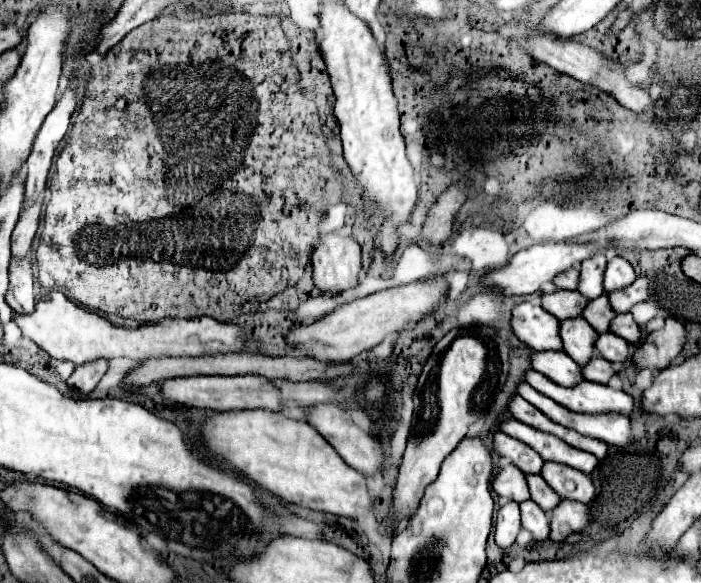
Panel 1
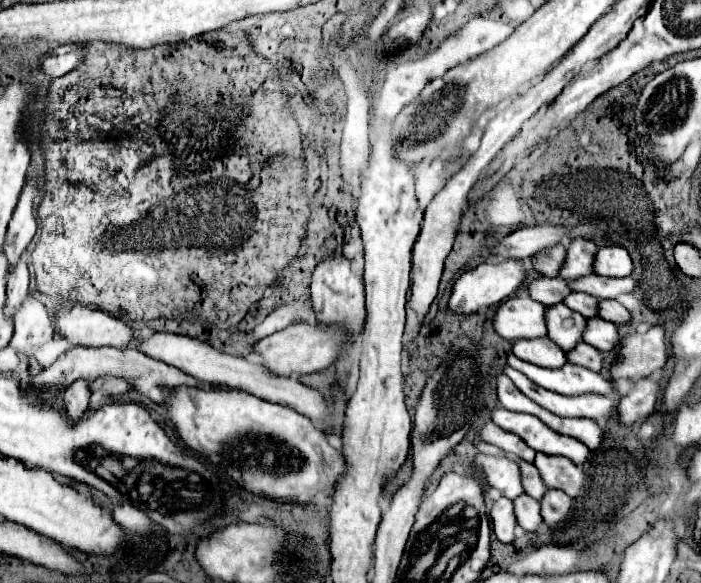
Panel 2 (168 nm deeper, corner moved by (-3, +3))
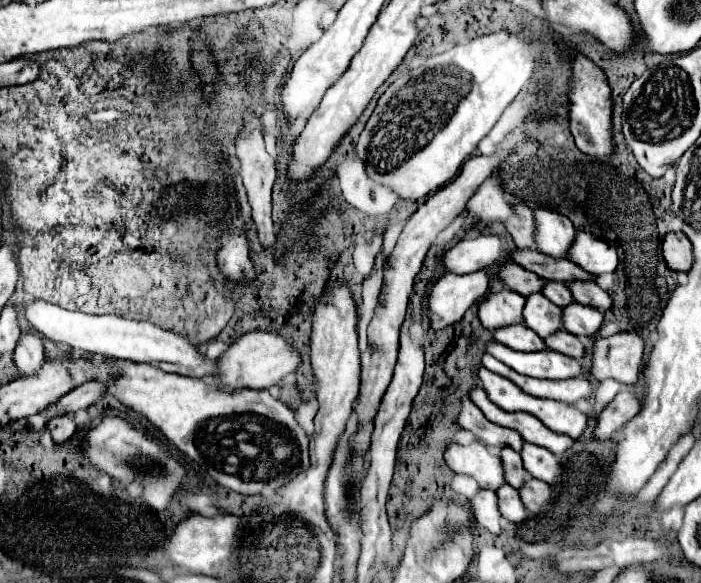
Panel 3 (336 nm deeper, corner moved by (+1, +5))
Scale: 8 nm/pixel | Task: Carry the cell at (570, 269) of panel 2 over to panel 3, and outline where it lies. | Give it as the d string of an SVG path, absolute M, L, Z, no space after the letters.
M534 209L536 221L536 247L538 251L552 257L566 257L568 245L574 241L576 229L568 217L550 211L550 209Z

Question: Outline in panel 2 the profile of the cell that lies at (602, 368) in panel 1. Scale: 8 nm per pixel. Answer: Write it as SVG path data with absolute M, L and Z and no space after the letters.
M584 341L578 343L570 353L566 353L566 357L568 357L568 363L586 367L590 371L596 371L598 373L602 369L600 351L596 351L596 347L592 347L592 345L586 345Z

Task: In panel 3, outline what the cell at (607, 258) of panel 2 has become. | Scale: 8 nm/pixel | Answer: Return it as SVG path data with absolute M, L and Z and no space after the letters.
M586 231L576 233L576 237L568 249L568 259L592 275L612 273L618 265L618 255L616 255L614 243L606 243L602 239L590 237L590 233L586 233Z

